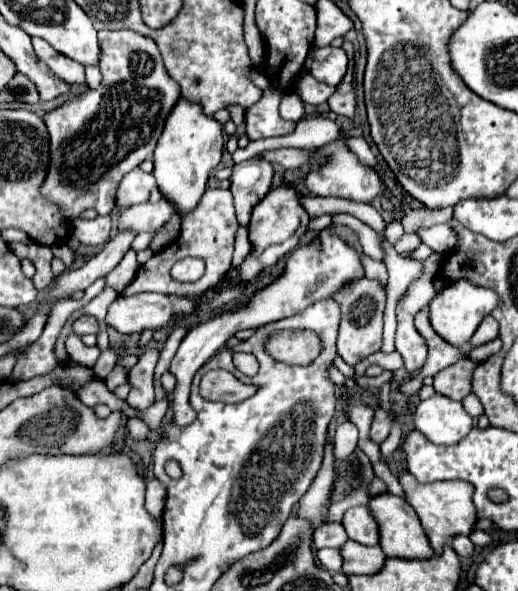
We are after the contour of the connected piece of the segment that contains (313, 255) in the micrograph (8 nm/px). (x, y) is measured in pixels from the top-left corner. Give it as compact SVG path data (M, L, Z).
M324 228L312 242L296 248L290 258L286 260L282 276L278 276L272 284L264 286L262 290L254 292L248 304L244 304L238 310L224 312L212 320L208 320L208 326L196 326L192 328L184 340L180 342L178 350L170 364L170 372L176 376L178 384L174 390L174 400L172 400L172 410L174 410L174 422L178 426L192 424L196 420L196 412L188 404L188 392L190 392L190 382L196 370L208 362L224 344L228 338L232 338L238 330L248 330L248 328L258 328L262 324L282 320L294 314L304 312L308 306L312 306L318 300L332 298L342 286L348 282L364 278L364 266L362 266L362 256L358 254L356 248L352 248L348 242L344 242L340 236L336 236L330 228Z

